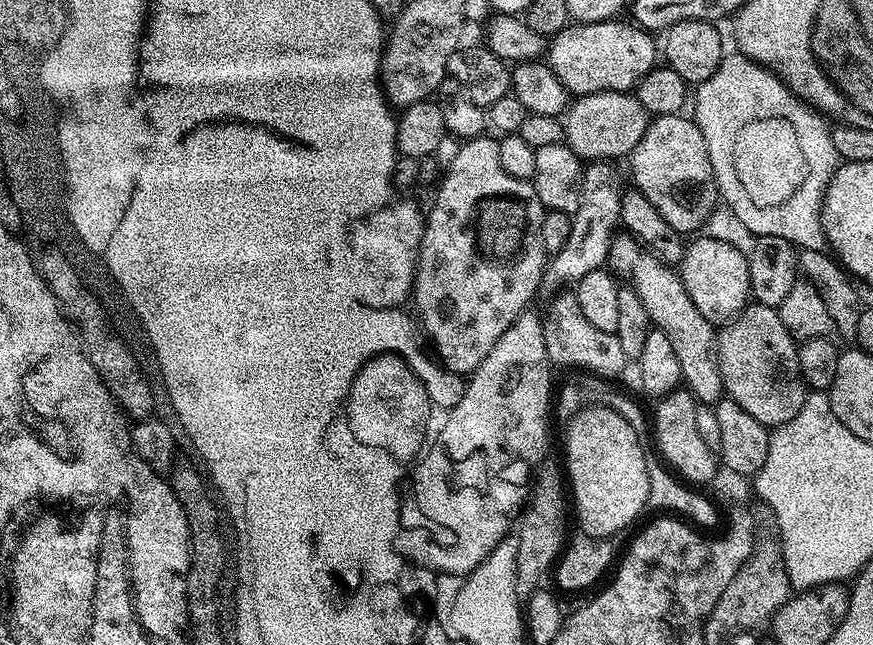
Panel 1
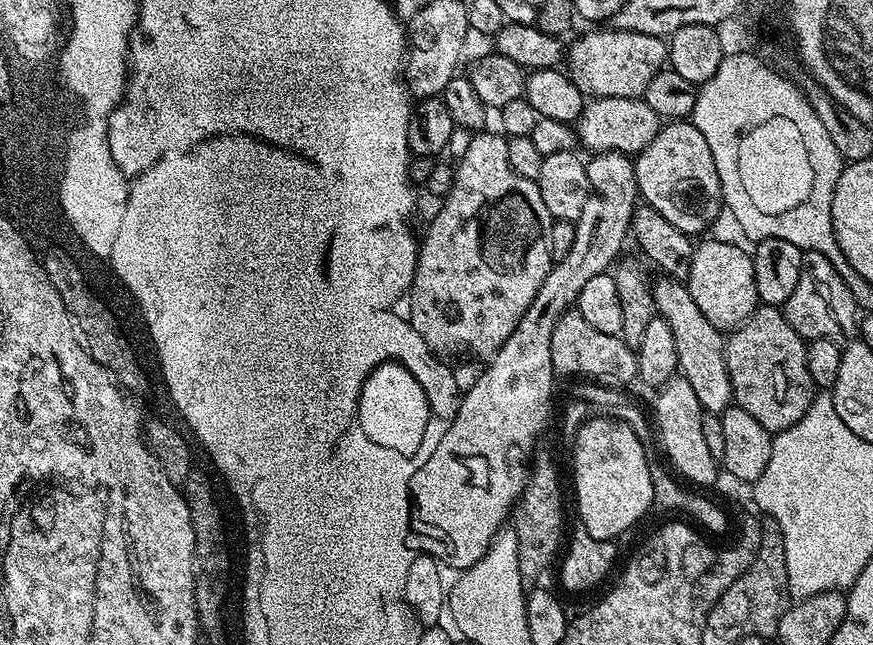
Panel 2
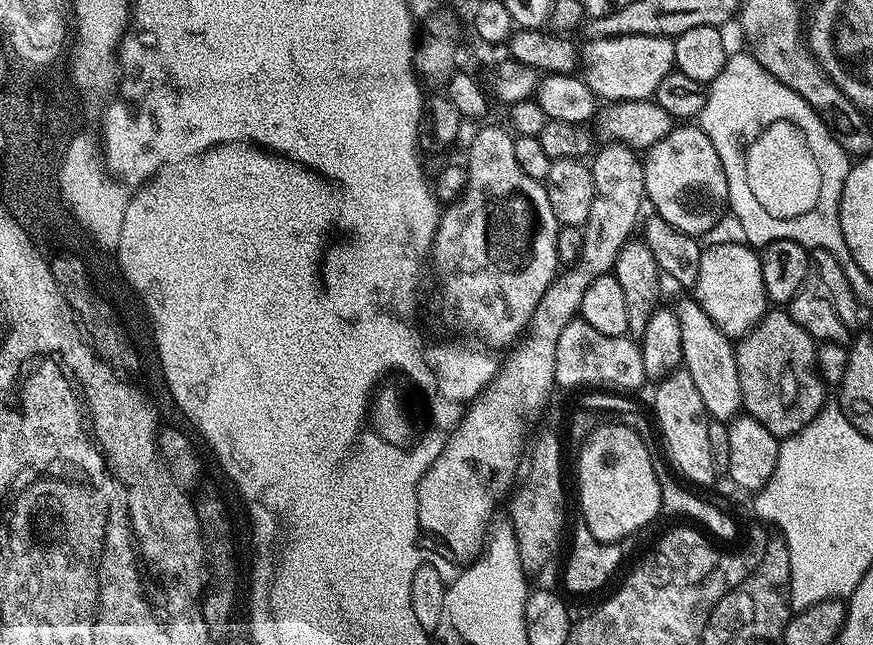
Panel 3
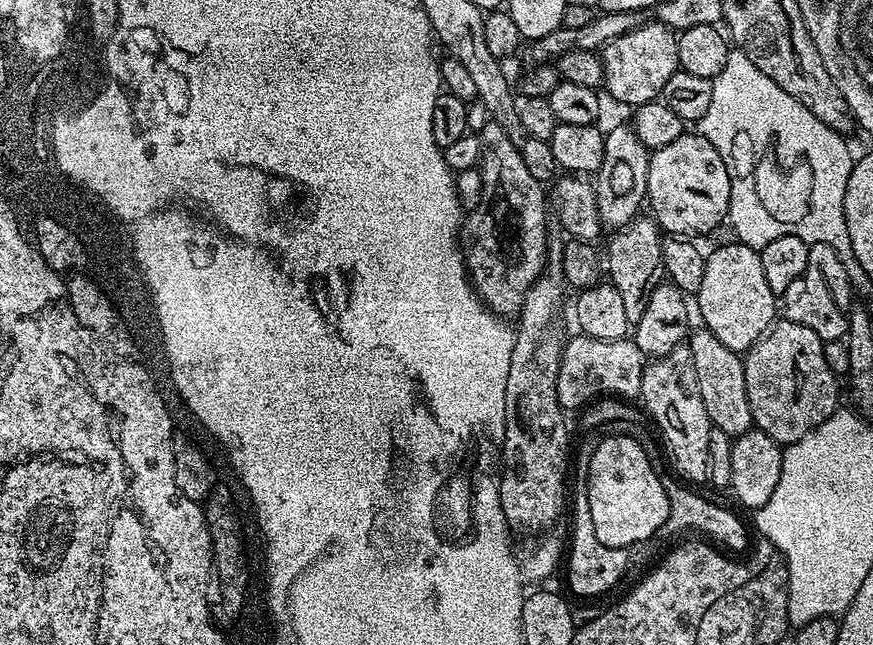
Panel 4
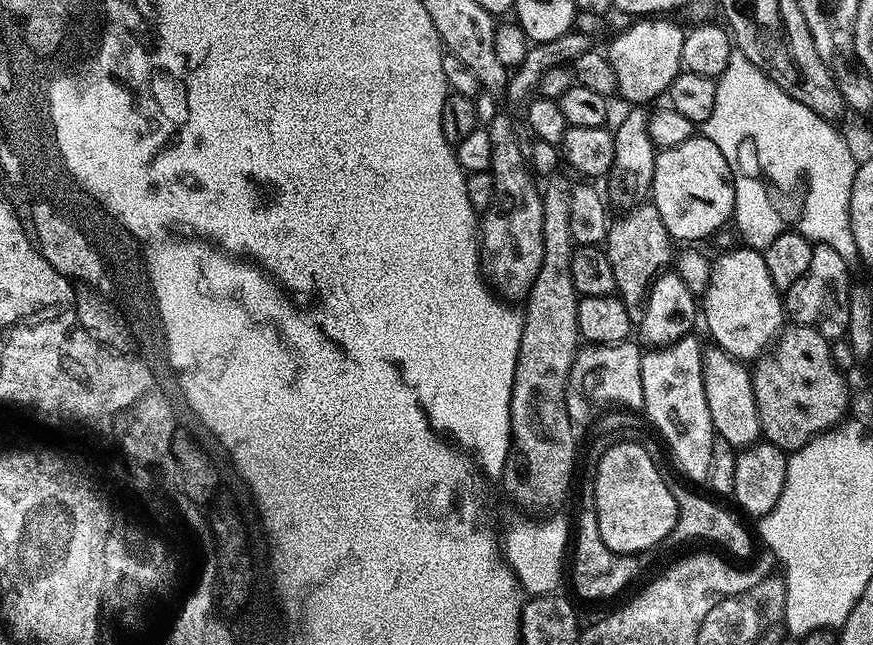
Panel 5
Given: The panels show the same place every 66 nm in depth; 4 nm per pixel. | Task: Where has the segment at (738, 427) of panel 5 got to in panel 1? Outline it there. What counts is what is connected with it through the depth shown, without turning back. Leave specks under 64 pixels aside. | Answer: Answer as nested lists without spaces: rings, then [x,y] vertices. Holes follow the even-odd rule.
[[[627,234],[613,235],[606,264],[612,275],[636,292],[642,306],[646,306],[651,327],[662,330],[662,334],[670,338],[678,356],[687,391],[691,392],[699,403],[716,404],[725,395],[724,383],[714,355],[717,329],[694,306],[686,292],[686,286],[680,280],[679,271],[659,260],[635,236]]]

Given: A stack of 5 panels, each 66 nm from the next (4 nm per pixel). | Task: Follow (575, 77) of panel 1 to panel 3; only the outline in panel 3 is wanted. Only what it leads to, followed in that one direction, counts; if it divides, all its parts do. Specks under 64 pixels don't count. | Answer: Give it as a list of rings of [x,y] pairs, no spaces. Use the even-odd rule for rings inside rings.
[[[622,36],[589,40],[582,48],[582,79],[601,101],[653,99],[662,80],[674,71],[674,43],[666,36]]]

